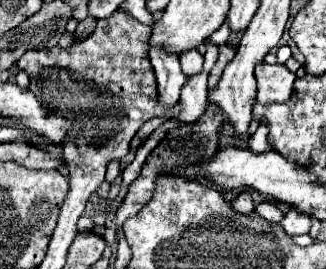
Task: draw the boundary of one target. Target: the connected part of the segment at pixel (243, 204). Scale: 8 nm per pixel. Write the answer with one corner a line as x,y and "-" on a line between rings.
248,191
240,193
236,197
236,201
232,203
232,209
238,211
238,213
252,213
254,211
254,201
252,201
252,195

